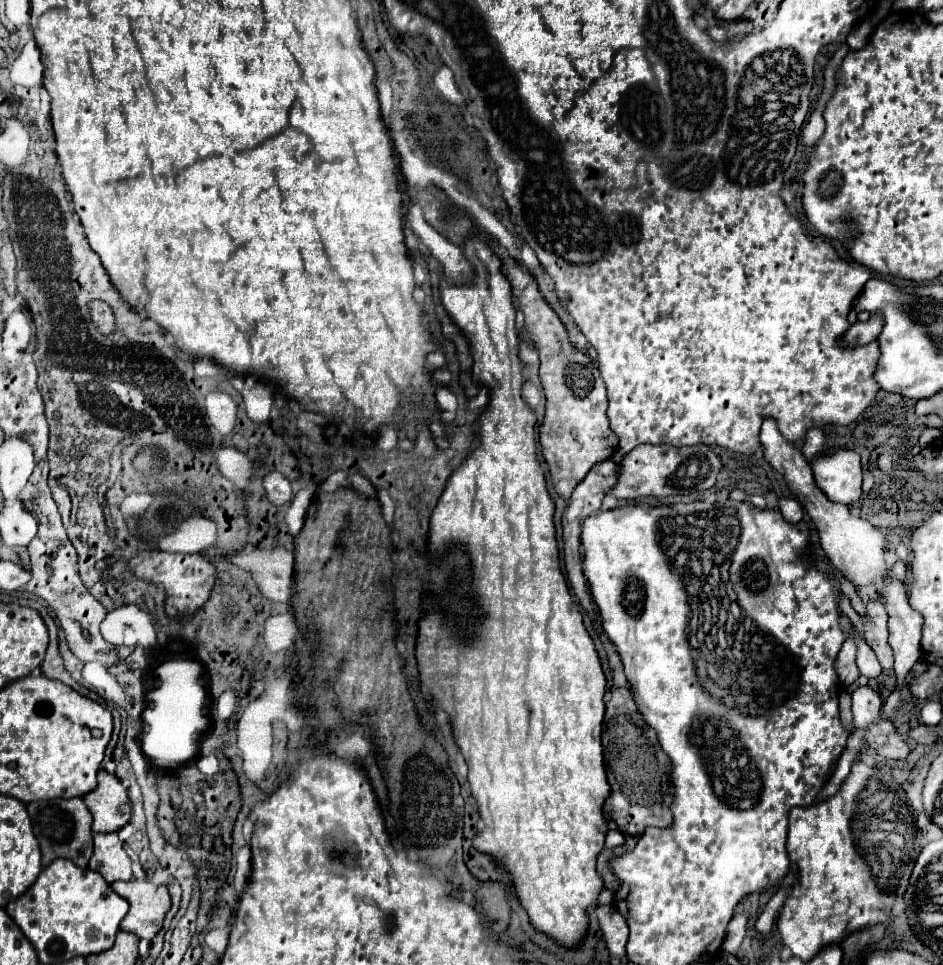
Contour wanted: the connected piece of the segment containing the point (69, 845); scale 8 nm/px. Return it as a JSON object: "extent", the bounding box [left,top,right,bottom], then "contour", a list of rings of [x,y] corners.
{"extent":[26,797,92,867],"contour":[[[80,797],[34,801],[34,803],[28,803],[26,809],[32,817],[32,831],[36,833],[36,839],[40,841],[44,865],[52,863],[58,857],[70,859],[80,867],[88,865],[90,855],[92,855],[92,831],[90,831],[92,815]]]}

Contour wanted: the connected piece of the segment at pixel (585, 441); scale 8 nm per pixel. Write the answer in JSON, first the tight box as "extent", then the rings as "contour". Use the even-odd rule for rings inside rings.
{"extent":[490,239,618,499],"contour":[[[494,239],[490,245],[504,263],[504,275],[512,283],[512,293],[522,307],[524,325],[532,333],[532,341],[540,353],[540,381],[548,401],[546,417],[540,425],[540,445],[558,495],[568,499],[576,483],[580,483],[596,463],[606,461],[616,453],[614,447],[618,447],[618,437],[610,429],[610,421],[606,417],[606,387],[596,363],[592,363],[584,353],[574,351],[570,345],[562,321],[538,293],[534,279],[524,273],[518,263],[502,247],[498,247]]]}

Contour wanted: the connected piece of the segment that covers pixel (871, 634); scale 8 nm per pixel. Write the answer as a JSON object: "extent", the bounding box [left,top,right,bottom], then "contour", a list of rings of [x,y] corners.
{"extent":[858,587,894,673],"contour":[[[872,587],[858,589],[858,595],[862,597],[866,611],[870,615],[870,623],[866,623],[866,633],[864,633],[866,643],[876,653],[884,673],[894,673],[894,669],[892,669],[894,653],[888,645],[888,615],[886,615],[886,609],[884,609],[882,601],[878,601],[878,595],[874,593]]]}

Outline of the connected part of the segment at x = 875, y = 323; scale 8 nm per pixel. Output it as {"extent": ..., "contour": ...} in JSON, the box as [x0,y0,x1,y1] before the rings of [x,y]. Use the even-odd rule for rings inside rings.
{"extent":[840,315,882,347],"contour":[[[872,315],[866,323],[854,323],[842,337],[840,337],[840,345],[842,347],[860,347],[860,345],[868,345],[872,341],[876,341],[878,333],[882,329],[882,317],[876,319],[876,315]]]}

